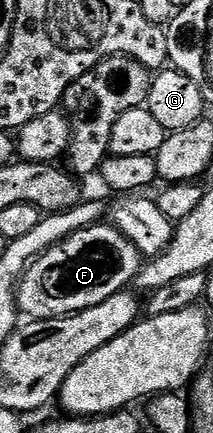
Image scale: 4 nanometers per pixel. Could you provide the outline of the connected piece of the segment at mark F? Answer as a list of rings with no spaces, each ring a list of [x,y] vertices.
[[[111,223],[91,224],[47,248],[29,263],[16,286],[16,306],[23,315],[24,312],[28,315],[29,321],[72,316],[125,291],[135,281],[141,267],[142,257],[134,242],[126,239]]]

